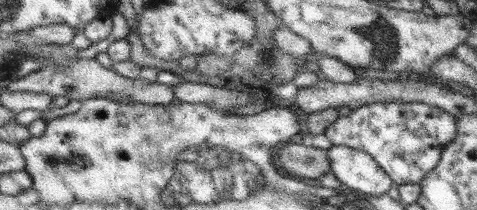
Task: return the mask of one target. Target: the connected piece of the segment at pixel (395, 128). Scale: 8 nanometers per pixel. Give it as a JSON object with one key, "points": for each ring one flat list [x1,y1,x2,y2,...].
{"points":[[384,101,364,105,351,110,351,114,340,116,324,131,332,145,344,145,367,153,379,163,385,173,398,185,404,183,420,184,426,173,433,170,441,160,446,145,453,141,457,133,457,120,443,108,427,105,425,102]]}

